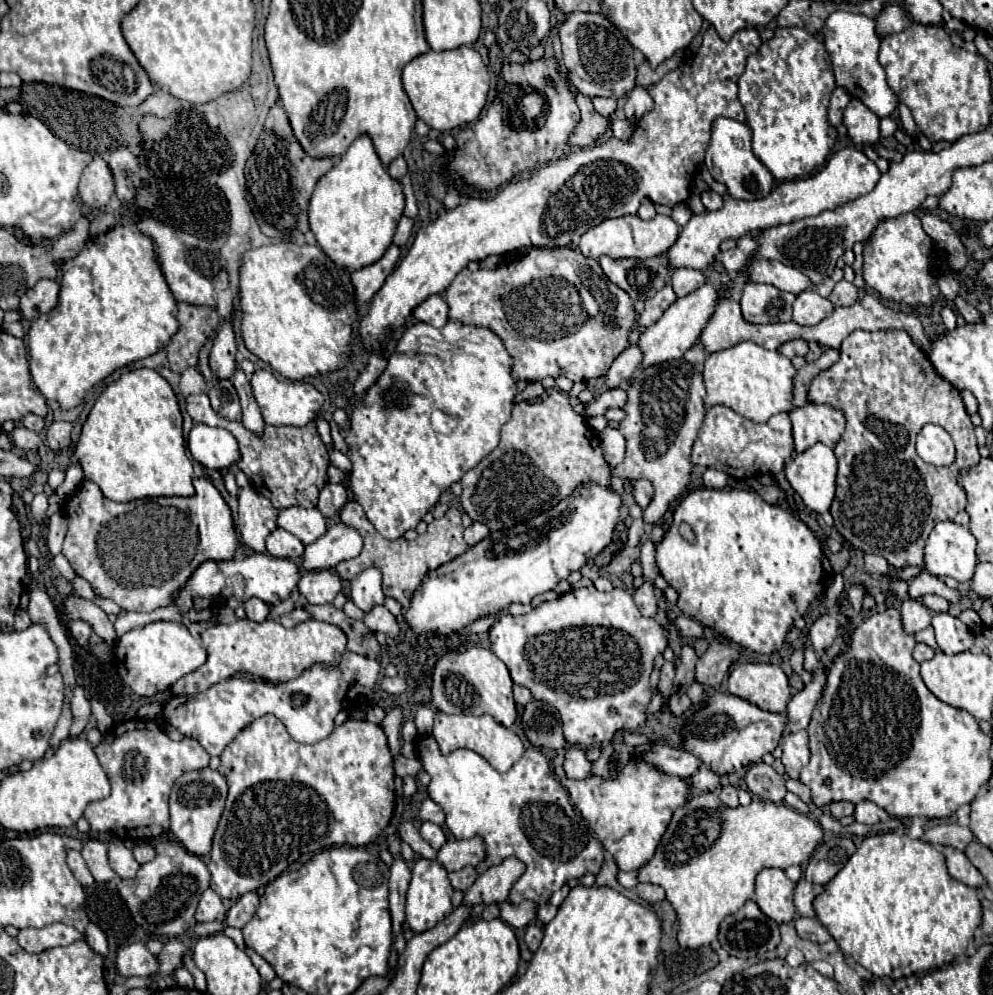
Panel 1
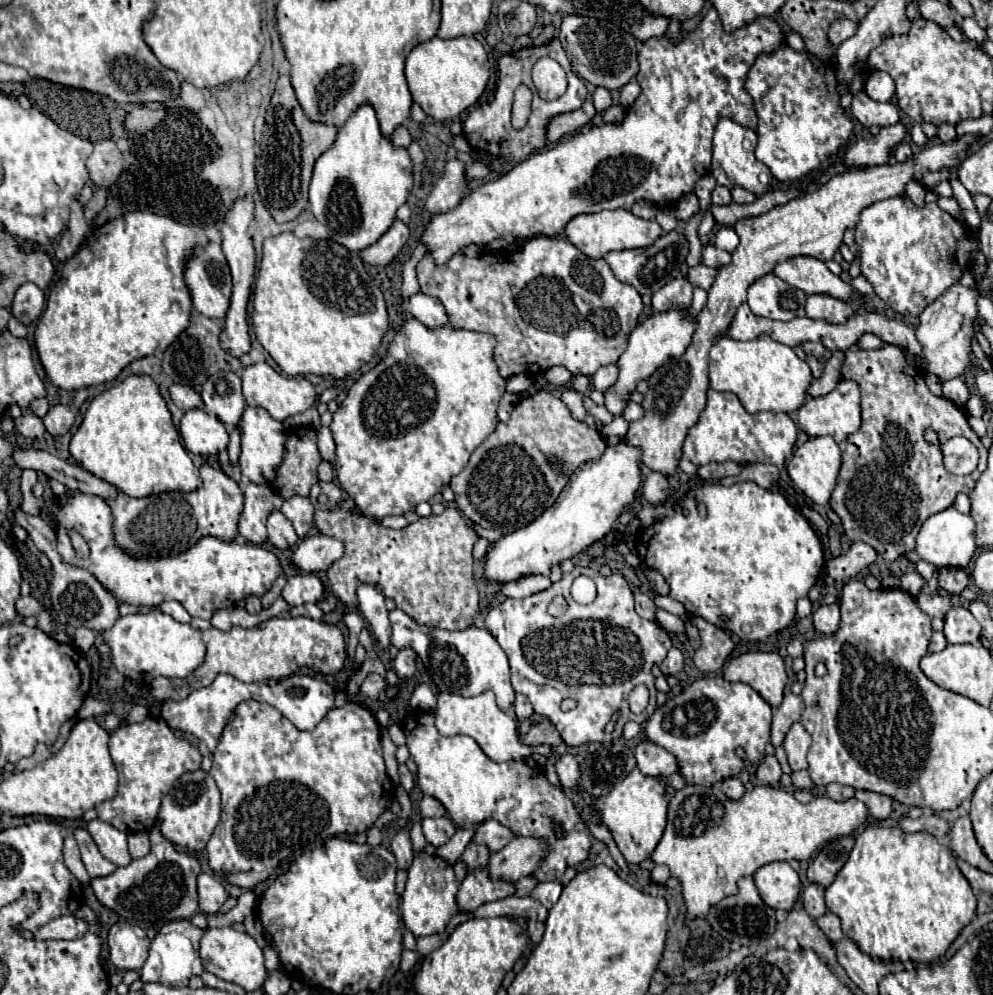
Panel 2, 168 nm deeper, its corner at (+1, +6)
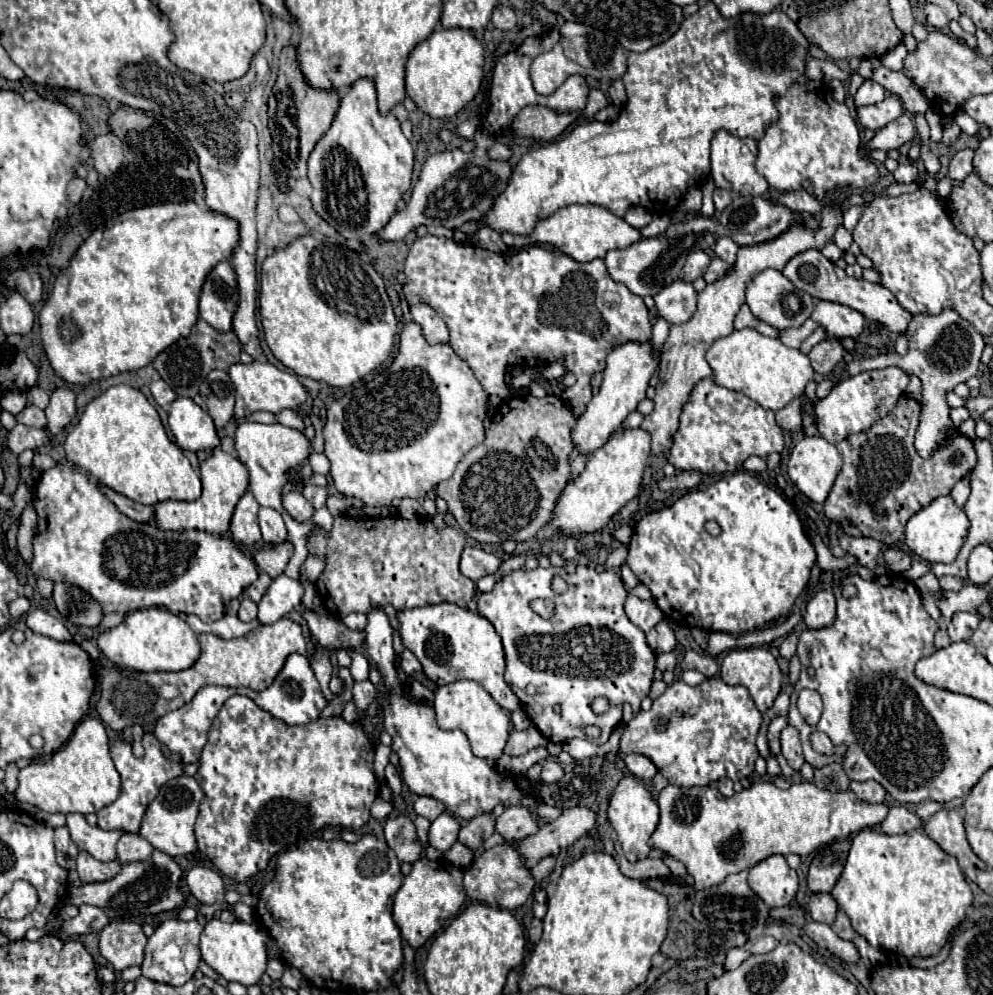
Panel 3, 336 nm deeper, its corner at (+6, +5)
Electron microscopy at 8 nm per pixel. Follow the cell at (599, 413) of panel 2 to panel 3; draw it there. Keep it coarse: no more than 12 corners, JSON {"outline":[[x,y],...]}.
{"outline":[[415,239],[427,303],[483,389],[563,361],[591,375],[651,339],[643,299],[601,259]]}

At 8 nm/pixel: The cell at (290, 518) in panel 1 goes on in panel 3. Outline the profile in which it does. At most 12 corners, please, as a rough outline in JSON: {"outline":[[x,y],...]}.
{"outline":[[285,493],[283,507],[295,521],[313,515],[311,503],[299,493]]}

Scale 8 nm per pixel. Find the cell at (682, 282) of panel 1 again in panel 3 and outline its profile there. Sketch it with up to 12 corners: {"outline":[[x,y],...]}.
{"outline":[[719,257],[709,263],[703,279],[713,283],[721,279],[729,269]]}

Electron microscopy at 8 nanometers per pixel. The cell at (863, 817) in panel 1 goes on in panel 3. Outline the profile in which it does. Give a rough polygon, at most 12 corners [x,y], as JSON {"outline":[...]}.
{"outline":[[851,781],[851,791],[865,803],[883,803],[885,789],[875,783]]}

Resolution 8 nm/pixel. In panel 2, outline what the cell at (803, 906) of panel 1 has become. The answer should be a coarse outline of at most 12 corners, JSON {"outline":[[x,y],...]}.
{"outline":[[810,884],[802,892],[804,910],[816,920],[826,914],[824,886]]}

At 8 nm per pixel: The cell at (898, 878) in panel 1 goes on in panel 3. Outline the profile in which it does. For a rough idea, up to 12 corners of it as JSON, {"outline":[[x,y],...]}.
{"outline":[[859,831],[831,897],[871,947],[937,955],[973,893],[925,831]]}

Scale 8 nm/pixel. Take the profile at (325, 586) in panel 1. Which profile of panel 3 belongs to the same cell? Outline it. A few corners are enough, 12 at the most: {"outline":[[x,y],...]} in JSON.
{"outline":[[287,575],[273,579],[259,603],[263,625],[301,605],[303,585]]}

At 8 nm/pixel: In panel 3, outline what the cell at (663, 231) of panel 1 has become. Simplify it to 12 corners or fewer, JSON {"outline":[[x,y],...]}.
{"outline":[[569,205],[507,247],[553,245],[575,261],[605,259],[641,239],[599,205]]}

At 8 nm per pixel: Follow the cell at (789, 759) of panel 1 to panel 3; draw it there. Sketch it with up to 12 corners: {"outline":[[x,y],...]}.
{"outline":[[791,725],[781,731],[781,753],[799,771],[805,763],[799,731]]}

